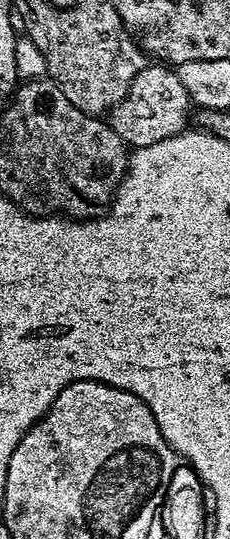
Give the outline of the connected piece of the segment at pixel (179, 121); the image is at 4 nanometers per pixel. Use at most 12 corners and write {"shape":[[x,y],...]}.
{"shape":[[145,65],[109,113],[128,148],[188,130],[193,104],[167,65]]}

